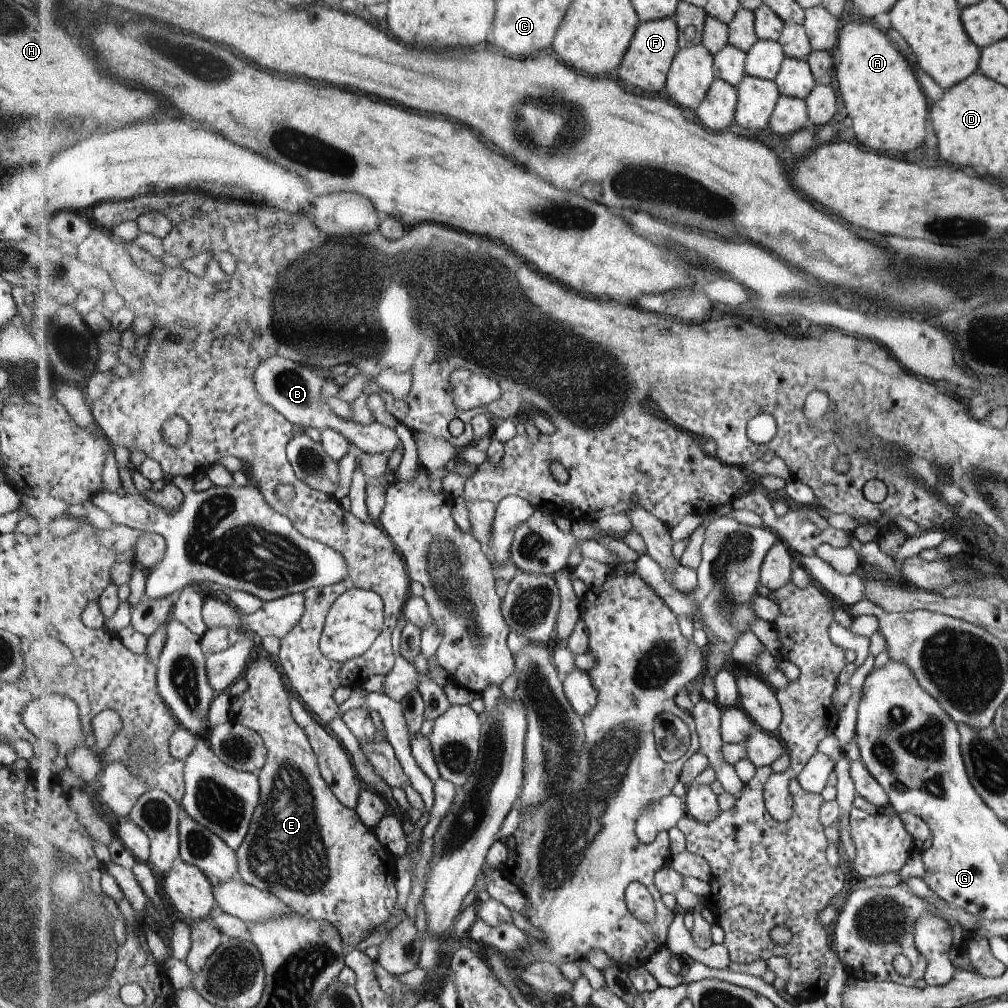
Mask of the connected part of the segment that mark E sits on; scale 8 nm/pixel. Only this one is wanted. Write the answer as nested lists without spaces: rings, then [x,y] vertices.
[[[254,656],[245,675],[250,685],[245,694],[233,698],[230,721],[256,730],[263,737],[269,754],[266,765],[258,772],[262,798],[251,821],[250,832],[237,850],[239,877],[259,890],[278,896],[299,916],[332,922],[342,935],[345,947],[354,948],[392,916],[399,894],[396,887],[399,858],[383,846],[375,830],[365,826],[357,812],[343,804],[325,782],[310,738],[292,714],[291,696],[285,688],[283,674],[275,664],[265,656]]]

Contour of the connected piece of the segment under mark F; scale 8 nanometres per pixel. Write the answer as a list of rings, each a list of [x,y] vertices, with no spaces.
[[[675,18],[641,21],[630,42],[626,56],[618,66],[621,80],[643,92],[655,94],[655,92],[665,91],[671,65],[680,49],[679,35],[678,22]]]

